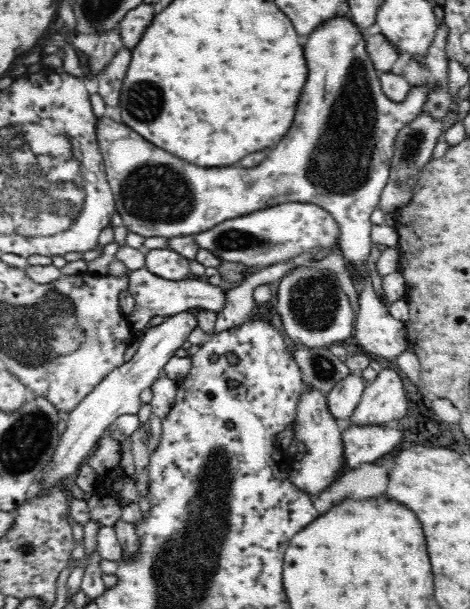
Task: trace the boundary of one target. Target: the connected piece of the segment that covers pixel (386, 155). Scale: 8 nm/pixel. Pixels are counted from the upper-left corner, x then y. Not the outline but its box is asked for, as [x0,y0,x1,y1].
[96,16,437,286]

